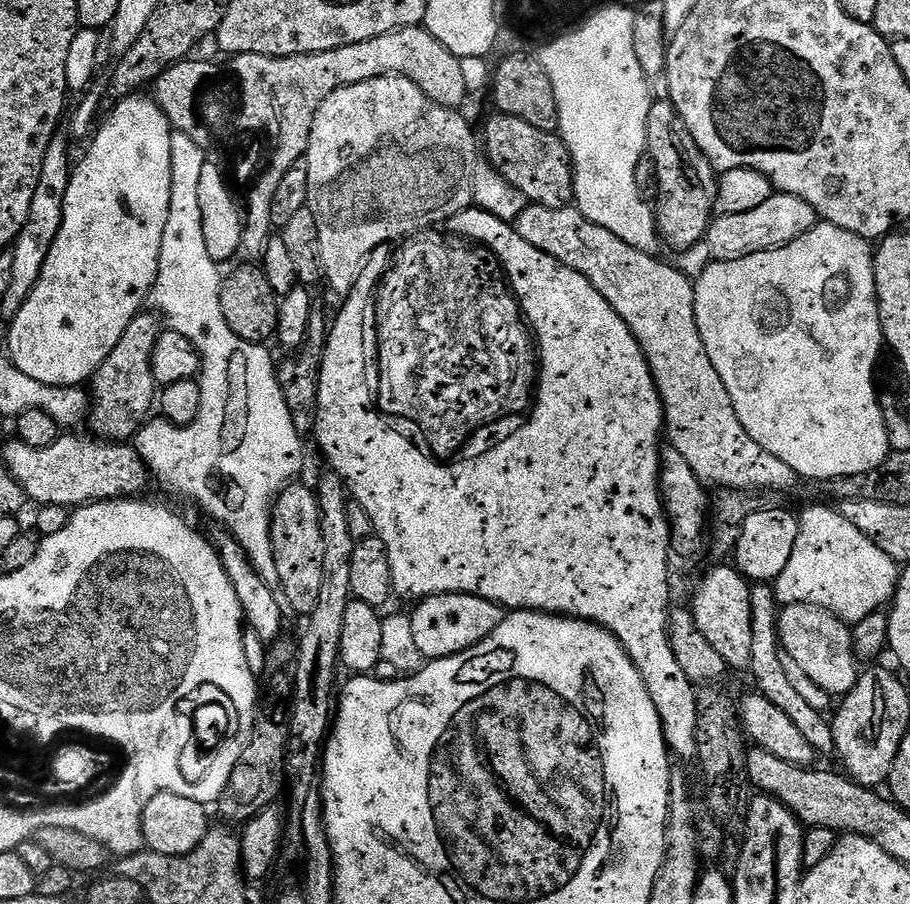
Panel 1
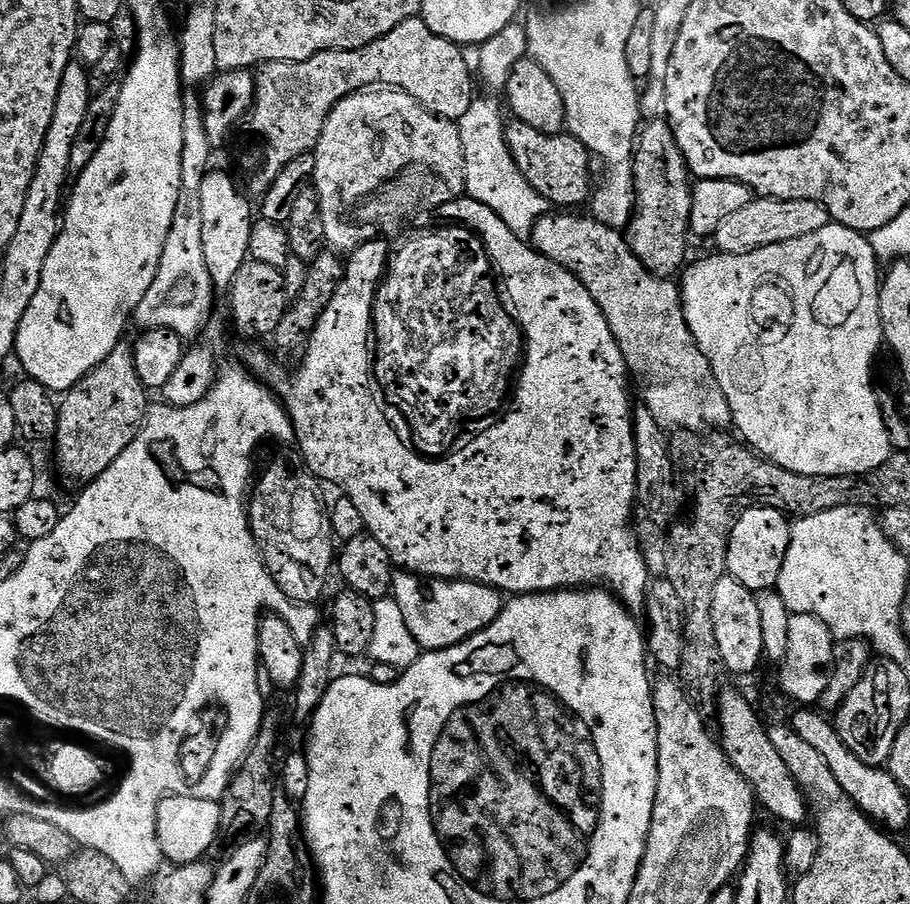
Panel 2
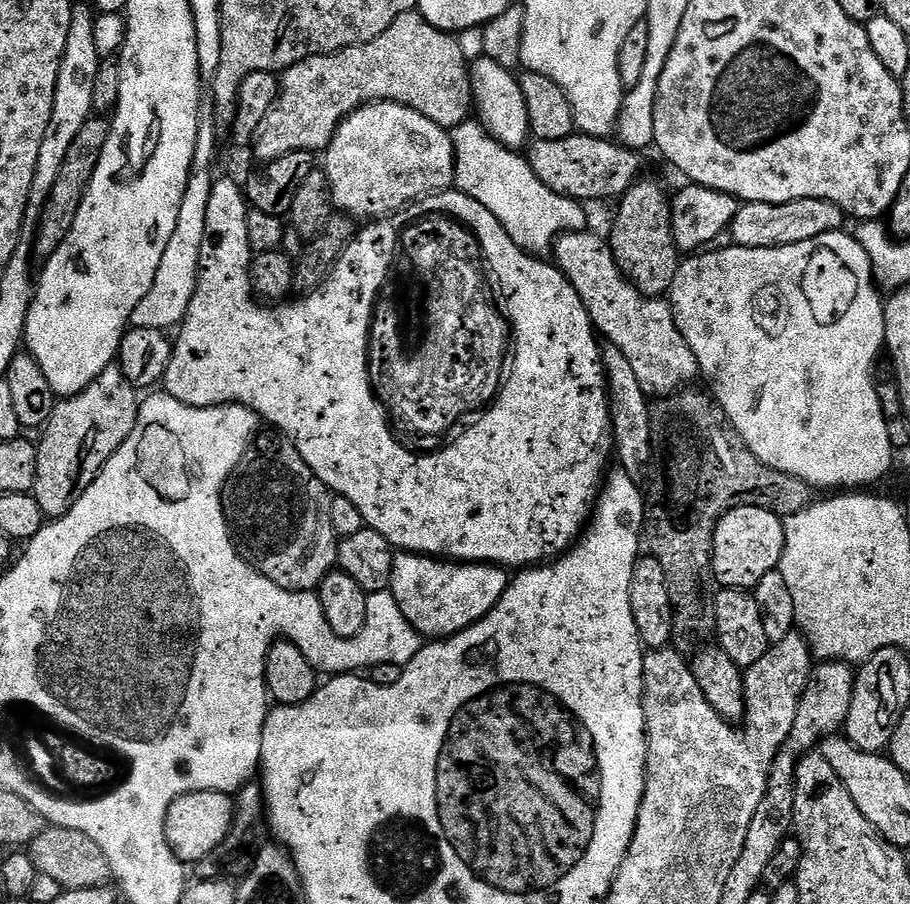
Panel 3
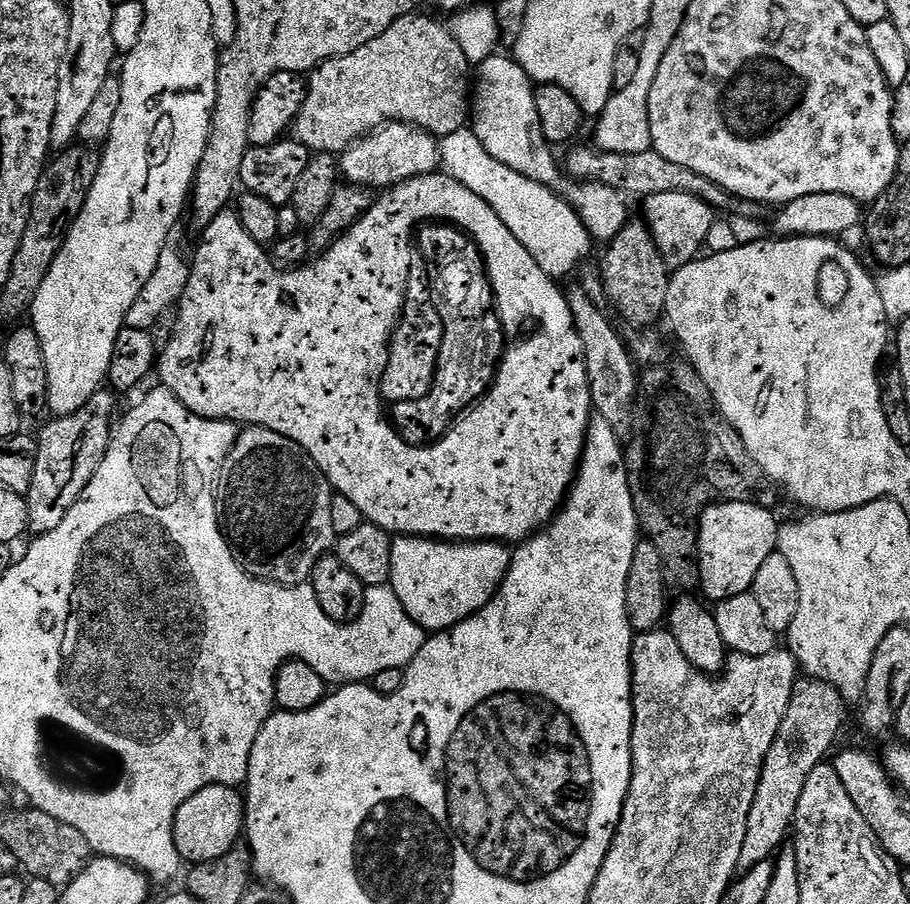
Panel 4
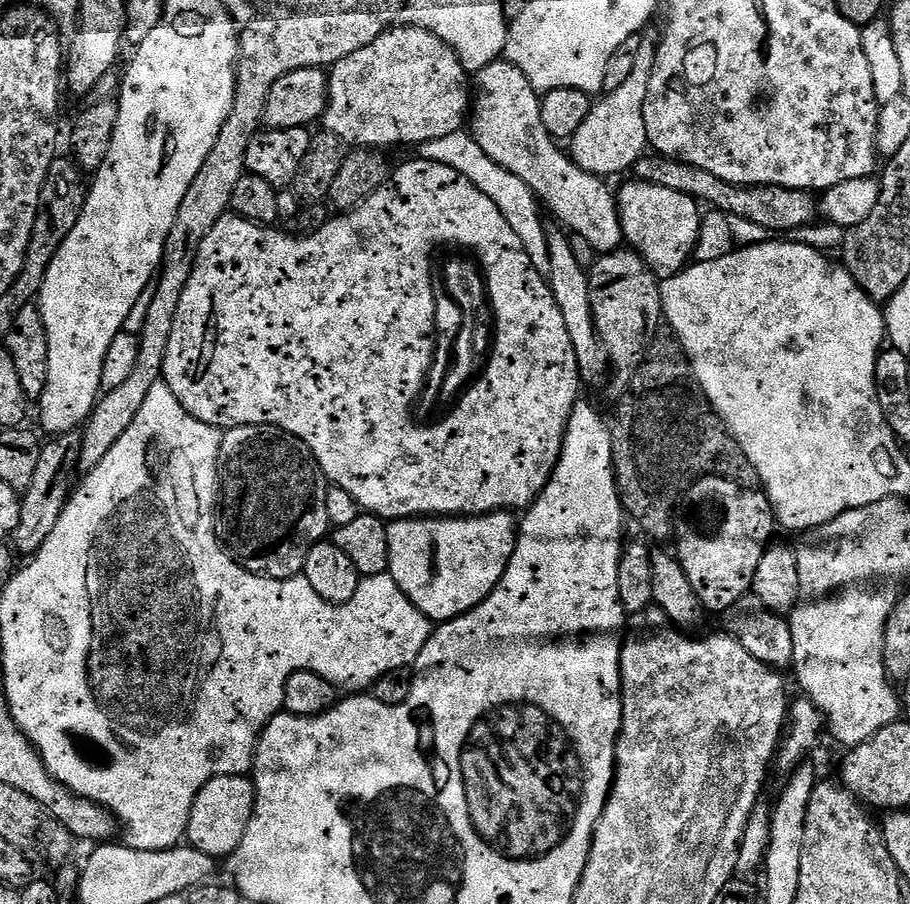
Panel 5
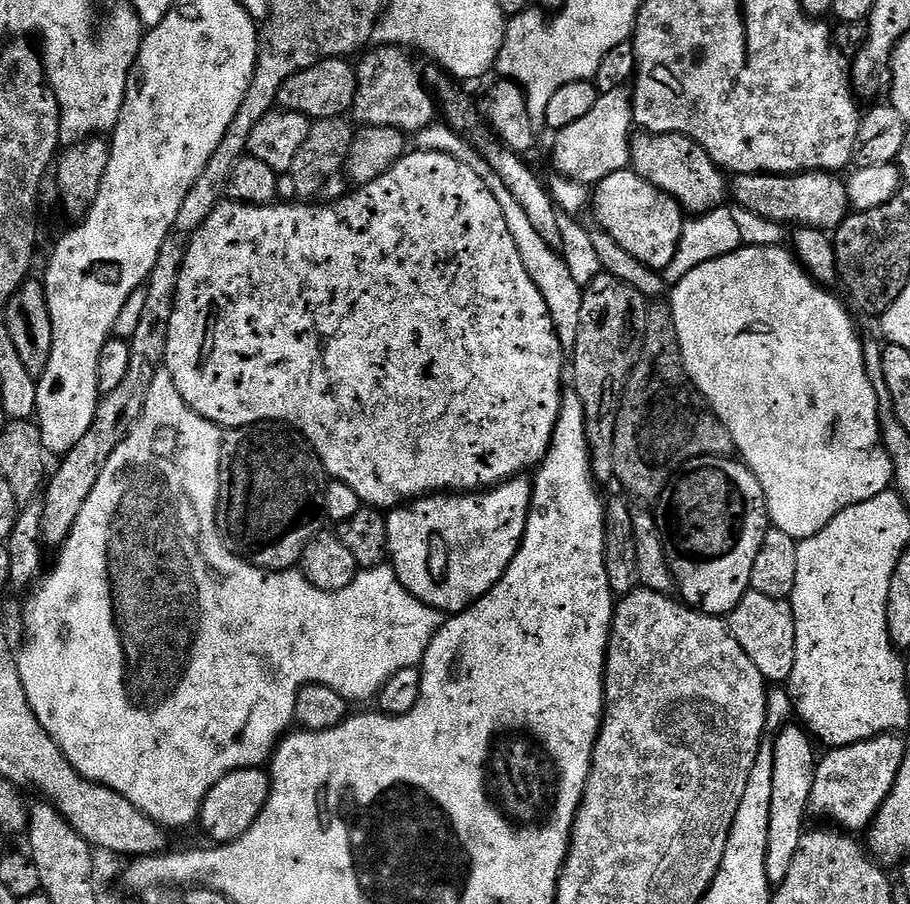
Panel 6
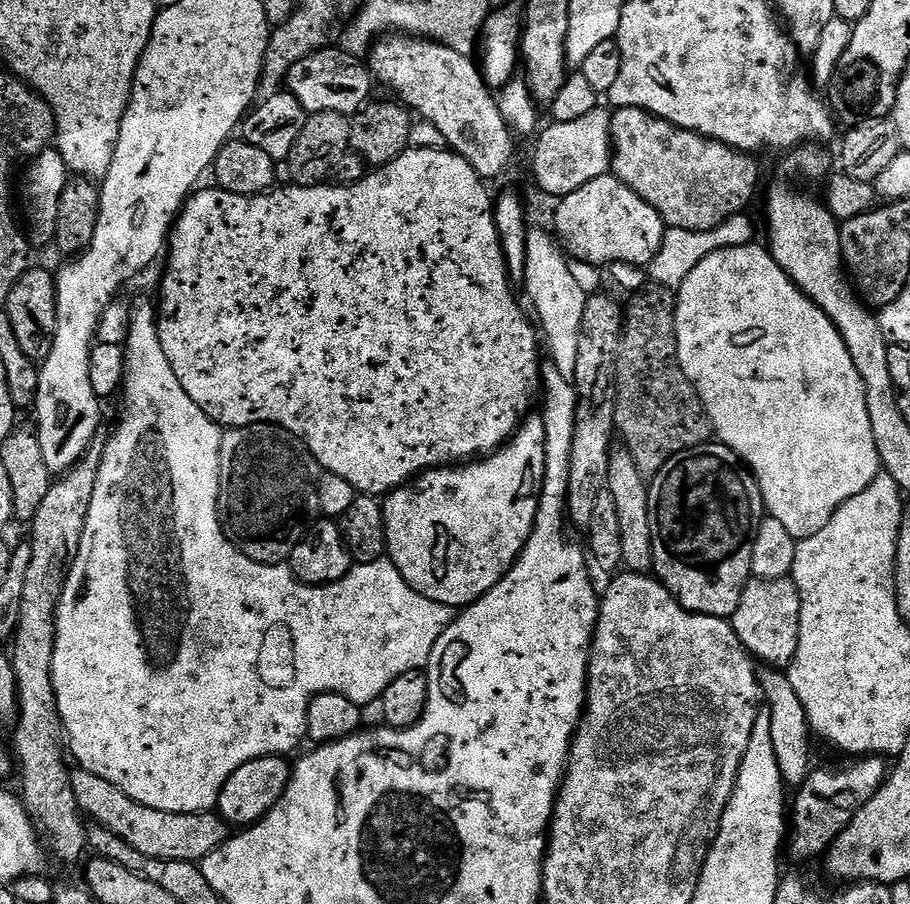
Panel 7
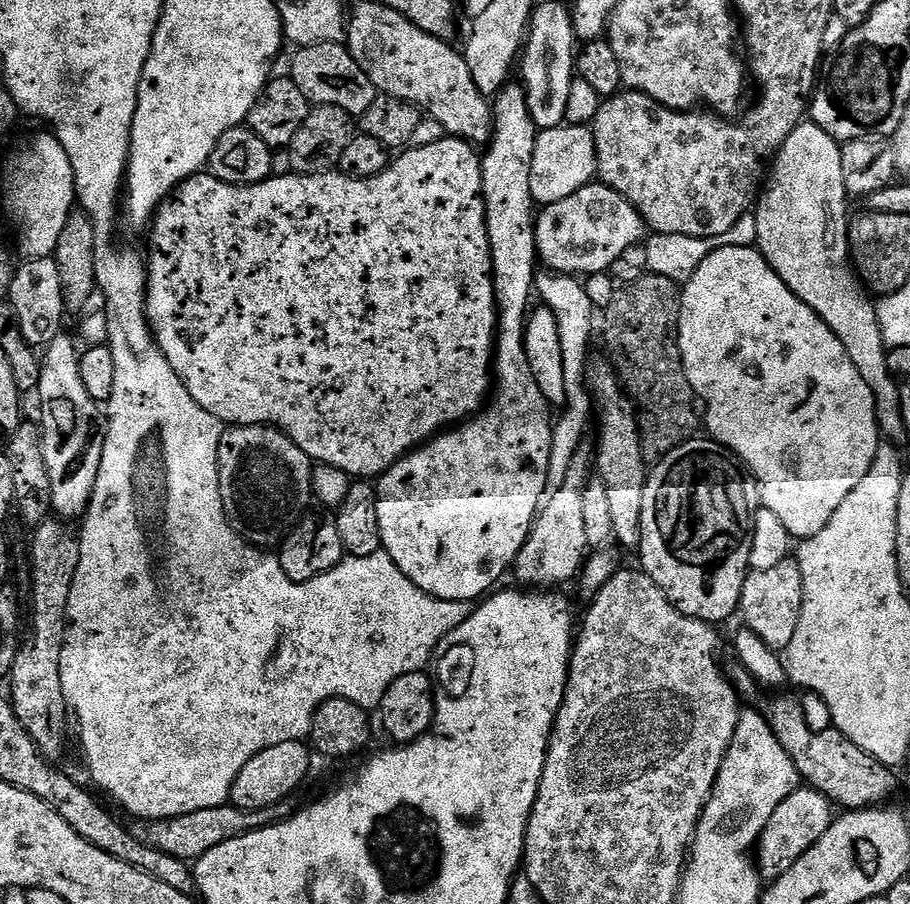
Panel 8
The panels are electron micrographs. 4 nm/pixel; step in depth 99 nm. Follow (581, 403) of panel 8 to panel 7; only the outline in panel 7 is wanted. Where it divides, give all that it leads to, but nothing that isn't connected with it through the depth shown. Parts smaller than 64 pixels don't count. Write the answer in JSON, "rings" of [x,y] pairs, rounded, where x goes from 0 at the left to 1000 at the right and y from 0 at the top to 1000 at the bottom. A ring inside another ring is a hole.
{"rings":[[[586,251],[578,263],[578,299],[574,317],[580,322],[584,344],[589,344],[592,366],[596,368],[604,402],[613,405],[618,418],[632,421],[635,405],[635,365],[640,365],[640,343],[644,343],[647,326],[640,323],[634,310],[626,303],[625,284],[609,264],[605,256]]]}

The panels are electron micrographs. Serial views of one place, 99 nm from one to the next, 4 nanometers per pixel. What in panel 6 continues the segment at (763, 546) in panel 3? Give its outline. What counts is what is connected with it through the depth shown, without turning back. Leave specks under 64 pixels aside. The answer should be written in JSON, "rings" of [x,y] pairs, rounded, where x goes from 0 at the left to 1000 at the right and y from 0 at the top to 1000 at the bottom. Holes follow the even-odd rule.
{"rings":[[[768,504],[746,519],[745,525],[725,548],[723,561],[732,617],[743,640],[746,663],[757,673],[774,677],[777,681],[799,683],[825,652],[824,635],[829,635],[829,617],[833,617],[833,608],[837,608],[837,595],[842,595],[846,583],[842,551],[833,529],[812,508]]]}

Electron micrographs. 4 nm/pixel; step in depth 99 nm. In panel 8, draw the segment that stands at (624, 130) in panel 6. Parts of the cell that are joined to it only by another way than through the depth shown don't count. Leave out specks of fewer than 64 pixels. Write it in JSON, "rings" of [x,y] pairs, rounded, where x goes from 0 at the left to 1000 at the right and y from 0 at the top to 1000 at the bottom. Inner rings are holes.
{"rings":[[[621,136],[614,142],[590,145],[582,179],[582,215],[590,227],[618,223],[618,219],[635,215],[640,206],[655,198],[655,163],[649,140]]]}

